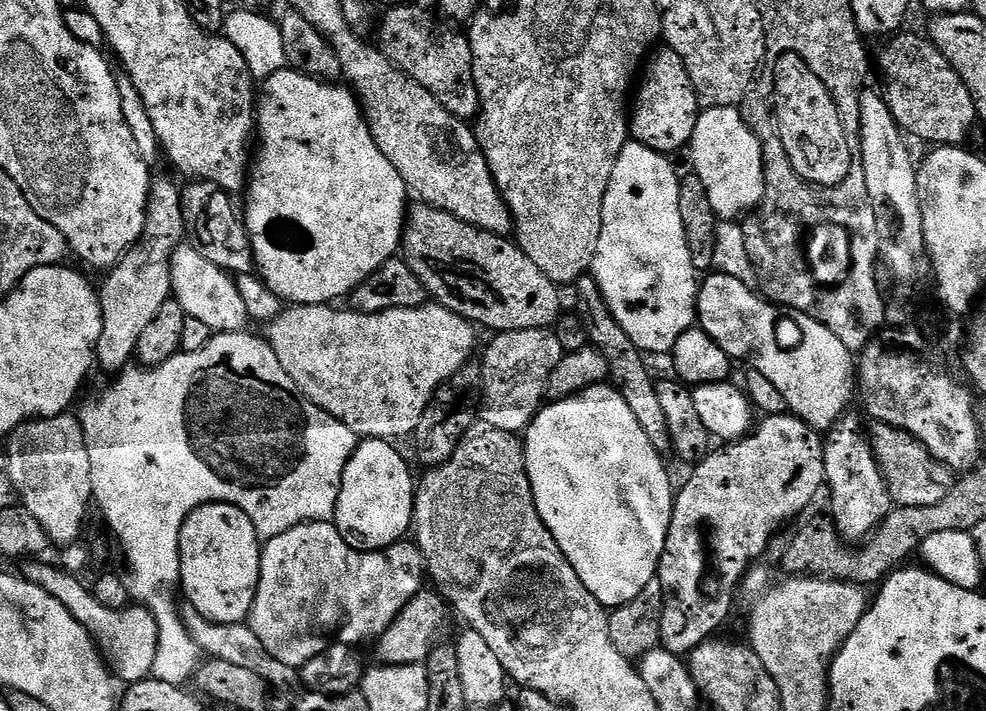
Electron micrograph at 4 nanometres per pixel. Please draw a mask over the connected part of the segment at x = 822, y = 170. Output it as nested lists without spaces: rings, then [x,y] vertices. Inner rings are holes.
[[[794,52],[779,53],[772,70],[771,99],[772,114],[776,116],[776,136],[781,140],[783,149],[786,150],[787,157],[794,172],[800,178],[813,187],[834,188],[841,184],[846,177],[851,175],[855,167],[854,148],[850,146],[850,140],[846,134],[842,116],[838,110],[839,104],[835,97],[826,90],[825,83],[820,76],[814,74],[809,68],[809,64],[804,62],[798,54]]]

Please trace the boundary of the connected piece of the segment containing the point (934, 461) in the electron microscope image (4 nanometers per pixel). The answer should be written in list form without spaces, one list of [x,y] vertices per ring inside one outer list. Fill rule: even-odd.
[[[881,420],[869,423],[866,435],[876,455],[876,461],[880,463],[880,469],[884,471],[884,477],[888,480],[888,489],[893,505],[897,508],[906,506],[934,506],[934,502],[942,502],[946,494],[950,494],[954,483],[954,473],[918,438],[914,438],[906,430],[898,430],[898,426],[890,426]]]

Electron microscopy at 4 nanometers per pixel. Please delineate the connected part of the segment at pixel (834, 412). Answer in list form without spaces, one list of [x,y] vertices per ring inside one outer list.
[[[714,272],[707,275],[697,291],[697,321],[699,327],[707,335],[718,342],[724,353],[733,361],[742,361],[751,369],[763,374],[774,384],[774,388],[783,396],[787,409],[795,416],[802,418],[808,425],[819,432],[831,431],[846,413],[846,409],[854,402],[858,388],[858,370],[855,355],[842,343],[842,338],[834,334],[828,326],[822,325],[817,319],[803,317],[800,328],[802,340],[794,349],[784,349],[778,344],[776,337],[777,322],[780,317],[777,307],[765,300],[751,285],[738,278]]]

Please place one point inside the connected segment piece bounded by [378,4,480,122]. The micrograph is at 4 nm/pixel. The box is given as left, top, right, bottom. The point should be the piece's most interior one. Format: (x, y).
(439, 59)

